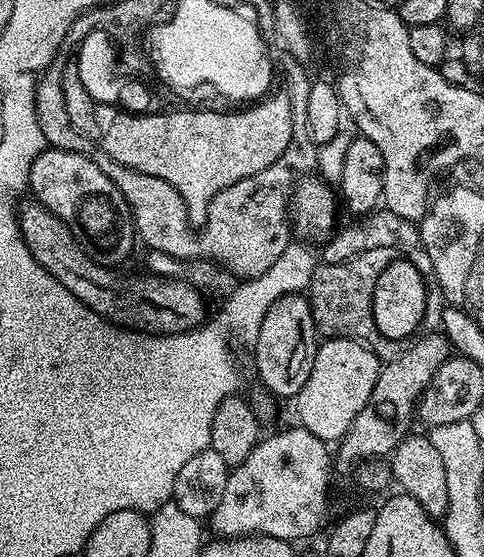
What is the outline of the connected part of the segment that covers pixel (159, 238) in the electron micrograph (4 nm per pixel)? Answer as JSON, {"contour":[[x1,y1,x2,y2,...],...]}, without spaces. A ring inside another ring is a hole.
{"contour":[[285,55,283,59,293,142,286,146,286,150,282,150,282,158,278,158,278,162,270,162,266,170,258,170,258,174,250,174,250,178,234,182,234,186,222,190,222,194,214,197,206,209,208,221,201,232,188,228,188,206,178,190,170,186,170,182,162,182,162,178,154,178,130,166,122,166,122,162,114,162,110,154,102,151,97,144,89,142,79,130,72,127,70,118,66,118,62,82,53,71,45,71,37,79,33,104,36,107,38,126,42,126,45,145,89,156,94,166,98,166,98,170,102,170,102,174,106,174,106,178,110,178,110,182,114,182,114,186,122,190,122,198,126,198,128,208,132,211,132,222,136,225,139,243,144,243,145,249,161,252,175,260,207,258,219,262,233,277,241,276,239,279,247,282,266,274,266,270,270,270,270,266,274,266,274,261,282,255,282,250,288,248,292,189,302,178,317,171,318,145,310,138,310,126,306,126,306,105,310,99,312,80,304,73,305,65,295,56]]}

